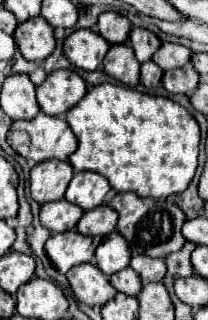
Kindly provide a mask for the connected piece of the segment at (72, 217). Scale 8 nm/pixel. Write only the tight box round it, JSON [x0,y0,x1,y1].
[40,199,84,233]

